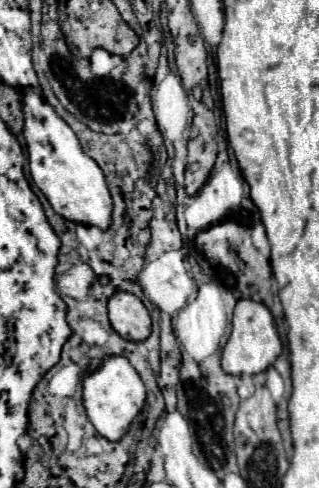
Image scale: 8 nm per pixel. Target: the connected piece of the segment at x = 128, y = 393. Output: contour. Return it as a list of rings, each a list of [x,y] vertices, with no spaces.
[[[106,356],[102,358],[100,366],[86,374],[82,380],[82,400],[86,414],[100,436],[116,442],[122,438],[126,426],[134,420],[134,416],[140,412],[146,398],[144,382],[134,372],[134,366],[124,356]]]

